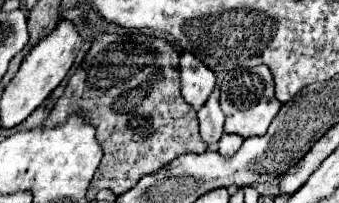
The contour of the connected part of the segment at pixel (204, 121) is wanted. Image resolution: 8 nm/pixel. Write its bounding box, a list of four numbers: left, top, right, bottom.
[198,86,224,144]

